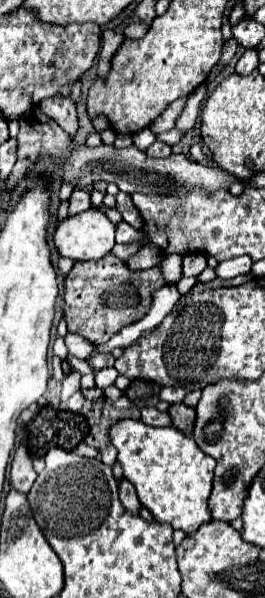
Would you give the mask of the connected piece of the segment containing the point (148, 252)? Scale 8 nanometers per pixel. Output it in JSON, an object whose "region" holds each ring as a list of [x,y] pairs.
{"region":[[[150,244],[142,247],[133,257],[129,258],[127,265],[131,269],[149,269],[159,265],[162,260],[162,253],[160,250]]]}

